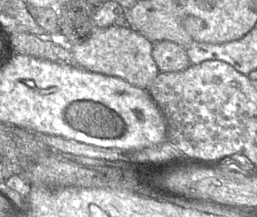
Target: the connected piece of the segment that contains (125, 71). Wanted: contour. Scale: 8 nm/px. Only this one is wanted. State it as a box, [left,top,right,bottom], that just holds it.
[67,24,160,89]

